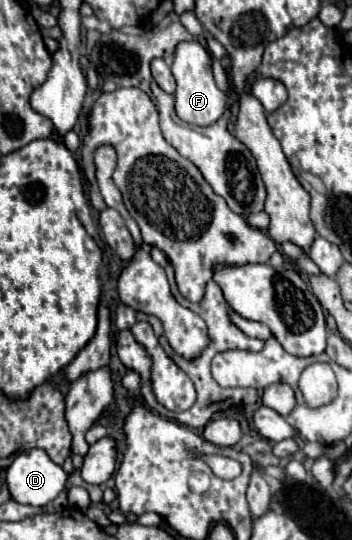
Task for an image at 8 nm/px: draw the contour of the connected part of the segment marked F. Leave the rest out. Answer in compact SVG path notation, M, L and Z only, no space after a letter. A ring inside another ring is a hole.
M185 41L177 45L175 51L175 61L173 61L173 77L177 81L177 93L175 93L175 113L179 119L191 123L191 125L199 125L199 127L207 127L213 125L215 121L219 121L225 113L225 105L227 105L227 97L225 93L217 87L215 79L213 79L213 69L211 69L211 55L207 53L207 49L197 43L197 41Z

